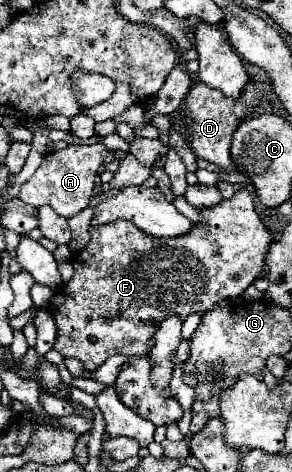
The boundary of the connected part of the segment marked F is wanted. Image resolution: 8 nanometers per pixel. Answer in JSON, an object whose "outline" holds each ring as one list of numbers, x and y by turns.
{"outline":[[239,189,231,199,223,199,215,207,201,209,199,215,201,221,193,223,189,233,173,239,151,237,131,221,113,221,91,227,91,241,83,251,71,257,75,273,71,281,59,289,57,297,61,297,61,301,49,301,49,311,57,325,53,349,63,357,79,359,83,371,89,373,97,371,113,355,145,355,159,323,171,313,187,313,179,315,181,319,197,311,207,313,221,299,239,297,259,275,265,275,265,257,267,247,271,245,271,233,259,219,251,193]]}

